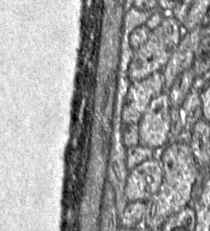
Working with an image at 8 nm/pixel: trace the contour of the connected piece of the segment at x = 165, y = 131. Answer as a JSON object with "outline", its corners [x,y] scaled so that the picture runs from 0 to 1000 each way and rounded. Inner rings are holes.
{"outline":[[[800,394],[743,416],[662,528],[667,619],[771,649],[814,610],[814,437]]]}

